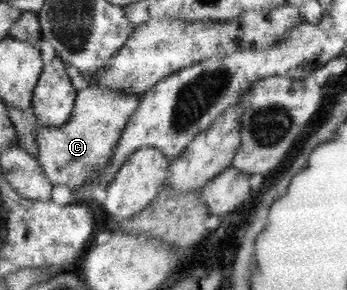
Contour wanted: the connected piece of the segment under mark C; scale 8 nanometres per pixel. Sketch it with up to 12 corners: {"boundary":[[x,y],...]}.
{"boundary":[[89,84],[37,159],[79,200],[110,162],[140,96]]}

